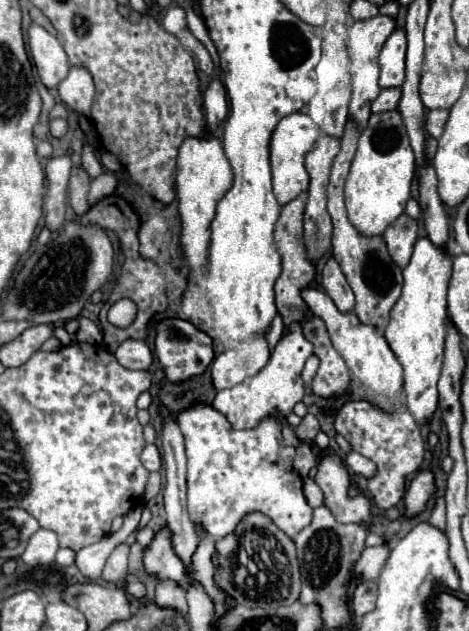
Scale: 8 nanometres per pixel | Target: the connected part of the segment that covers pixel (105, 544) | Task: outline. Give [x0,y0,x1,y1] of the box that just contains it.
[76,506,142,582]

